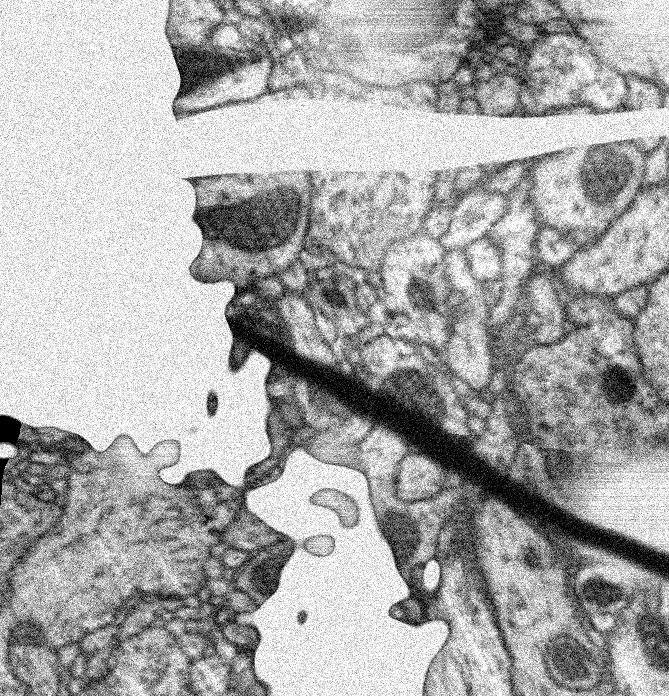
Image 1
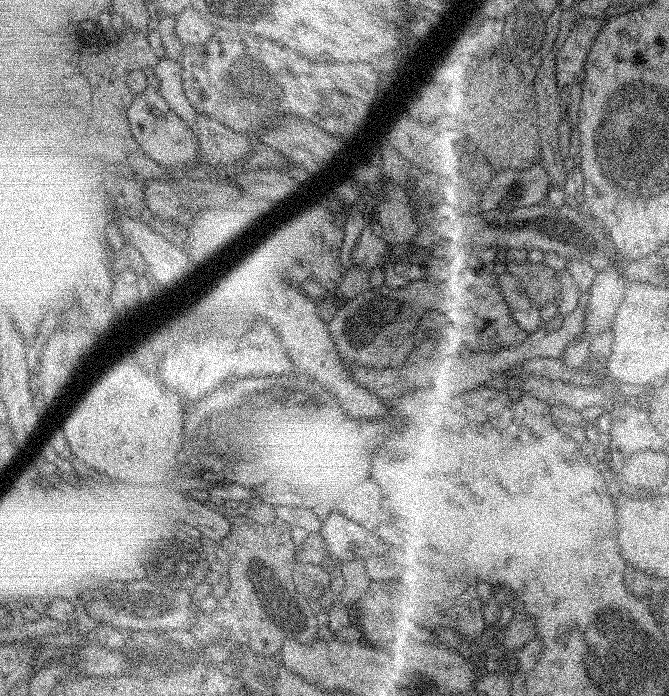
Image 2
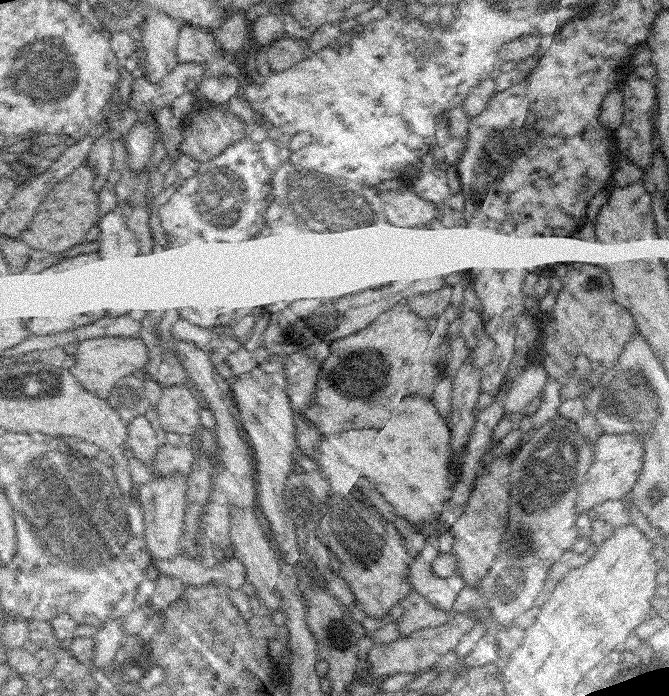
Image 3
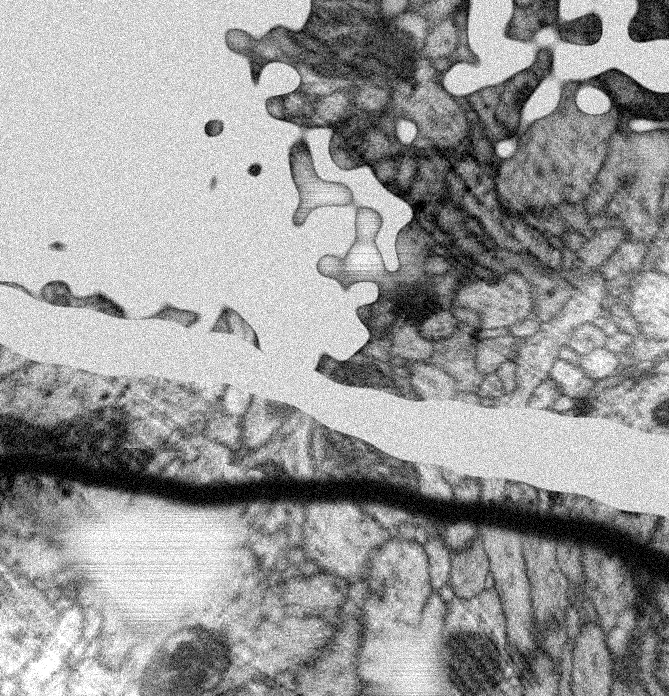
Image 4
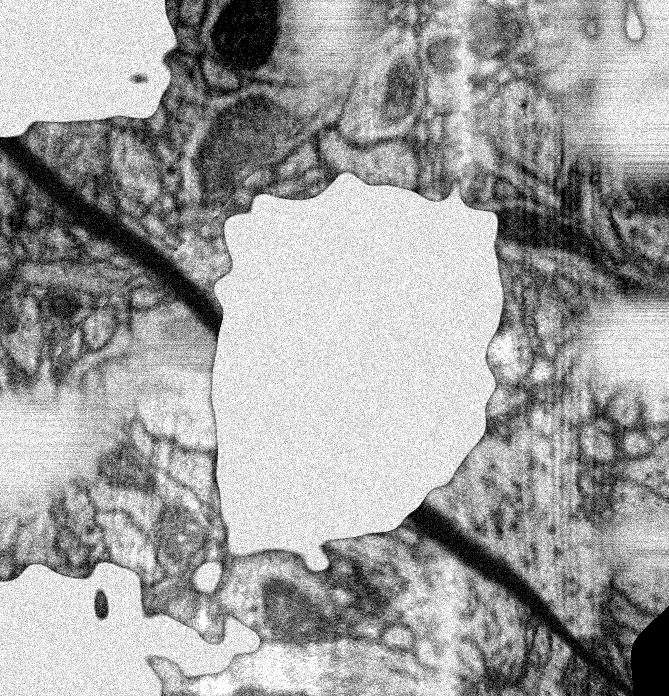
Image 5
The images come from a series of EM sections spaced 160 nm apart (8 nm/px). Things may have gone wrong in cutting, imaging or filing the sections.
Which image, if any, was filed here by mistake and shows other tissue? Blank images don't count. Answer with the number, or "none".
1

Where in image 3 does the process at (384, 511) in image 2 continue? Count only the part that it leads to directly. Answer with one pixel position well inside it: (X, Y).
(403, 207)

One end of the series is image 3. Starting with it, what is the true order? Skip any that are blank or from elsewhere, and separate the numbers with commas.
3, 5, 2, 4

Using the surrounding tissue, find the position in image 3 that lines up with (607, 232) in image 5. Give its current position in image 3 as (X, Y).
(118, 111)

